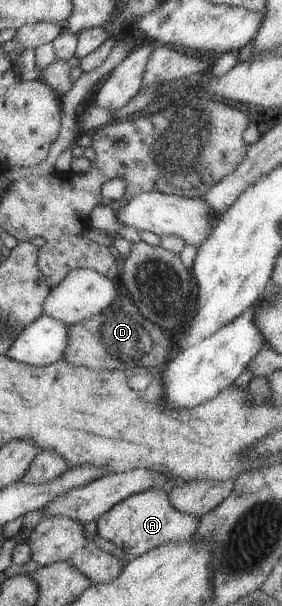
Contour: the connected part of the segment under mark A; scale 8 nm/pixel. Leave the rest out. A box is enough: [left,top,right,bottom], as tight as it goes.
[96,488,199,557]

